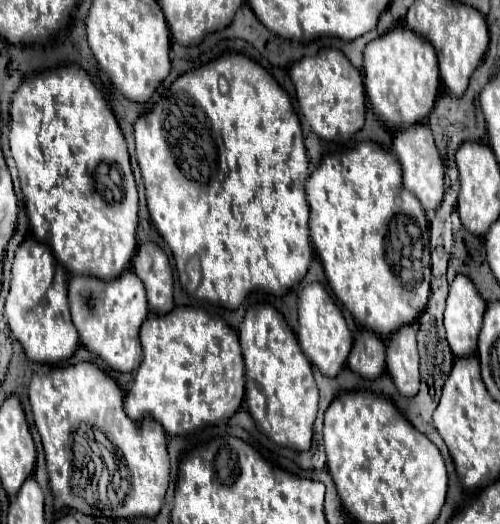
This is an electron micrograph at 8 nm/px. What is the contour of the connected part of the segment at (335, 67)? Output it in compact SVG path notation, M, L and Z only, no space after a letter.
M328 47L315 56L305 56L289 68L289 76L295 84L301 112L319 138L347 142L355 132L363 128L367 112L363 76L341 50Z

